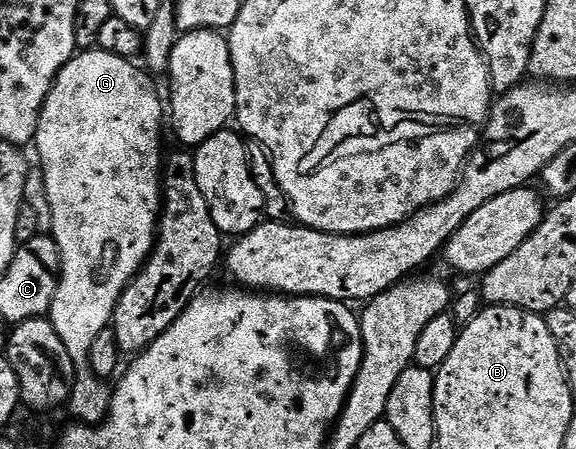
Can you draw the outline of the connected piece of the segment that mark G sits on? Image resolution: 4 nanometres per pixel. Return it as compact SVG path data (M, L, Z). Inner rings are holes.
M83 50L72 56L70 62L59 71L59 77L49 90L49 94L43 103L43 109L37 122L37 130L33 141L33 148L39 151L41 171L45 178L45 194L49 194L49 206L53 210L53 226L50 235L59 248L59 258L61 261L61 275L59 277L59 289L51 303L49 319L51 325L57 330L61 342L65 342L65 350L69 350L69 358L73 358L75 363L75 385L71 391L69 409L75 415L76 421L88 426L103 423L107 419L107 411L111 405L112 385L106 380L99 380L93 374L91 367L91 347L93 338L101 334L111 323L111 316L115 313L117 302L121 298L123 291L127 289L131 280L142 270L151 255L157 239L157 229L161 212L161 173L165 163L165 151L163 152L163 124L165 128L165 100L159 97L159 92L155 89L155 84L150 80L142 67L138 68L138 63L121 58L117 54L109 54L102 50Z

